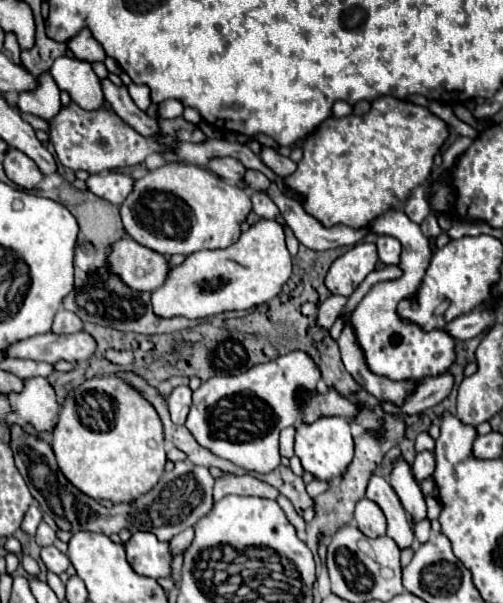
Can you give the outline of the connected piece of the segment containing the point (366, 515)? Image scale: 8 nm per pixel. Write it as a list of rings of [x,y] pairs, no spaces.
[[[361,499],[355,507],[355,523],[359,527],[361,533],[365,533],[367,537],[375,539],[385,535],[385,515],[381,515],[381,509],[369,501],[369,499]]]

